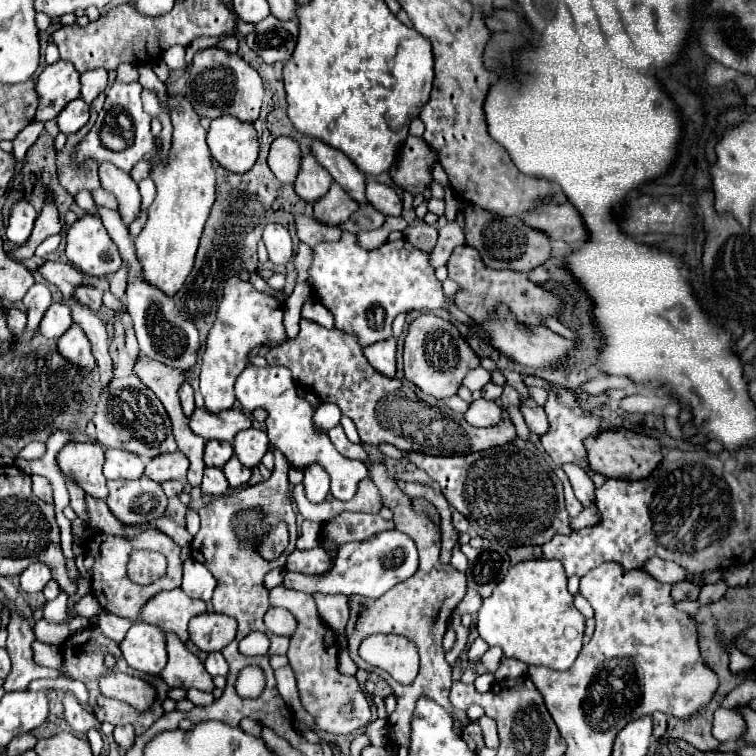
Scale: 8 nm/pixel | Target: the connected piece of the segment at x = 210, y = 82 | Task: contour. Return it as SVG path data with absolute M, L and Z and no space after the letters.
M205 48L199 50L193 58L185 96L199 116L219 118L223 114L229 114L243 122L253 122L259 116L263 92L265 90L261 76L239 54L231 54L223 48Z

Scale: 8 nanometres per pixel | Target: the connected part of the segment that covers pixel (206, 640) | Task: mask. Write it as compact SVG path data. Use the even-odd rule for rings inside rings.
M205 612L189 622L189 634L199 650L223 650L231 640L235 640L237 622L225 614Z

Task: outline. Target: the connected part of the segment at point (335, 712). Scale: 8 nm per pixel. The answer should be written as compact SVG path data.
M275 586L269 590L271 606L283 606L297 618L297 630L291 636L289 644L289 664L297 678L297 690L303 708L315 718L315 724L323 732L331 732L335 736L347 736L357 728L369 724L371 708L367 694L359 686L355 676L345 676L339 672L339 640L337 634L321 620L317 612L317 604L313 596L297 590L289 590L285 586Z

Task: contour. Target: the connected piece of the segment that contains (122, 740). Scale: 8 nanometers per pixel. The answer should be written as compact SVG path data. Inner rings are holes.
M123 724L123 726L117 726L117 728L115 728L115 732L113 732L113 736L115 736L115 742L117 742L121 748L129 750L129 748L133 746L135 734L133 734L133 726L131 726L131 724Z

